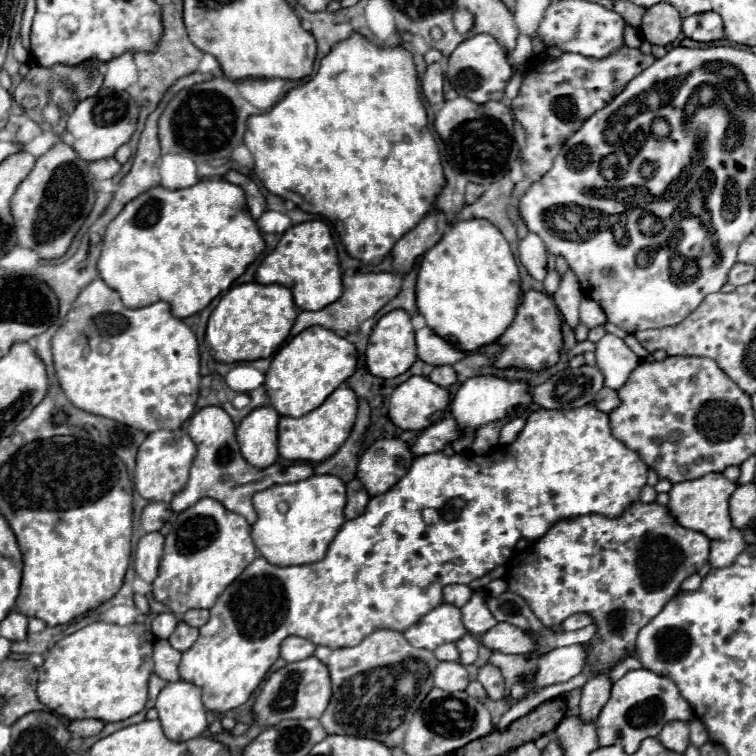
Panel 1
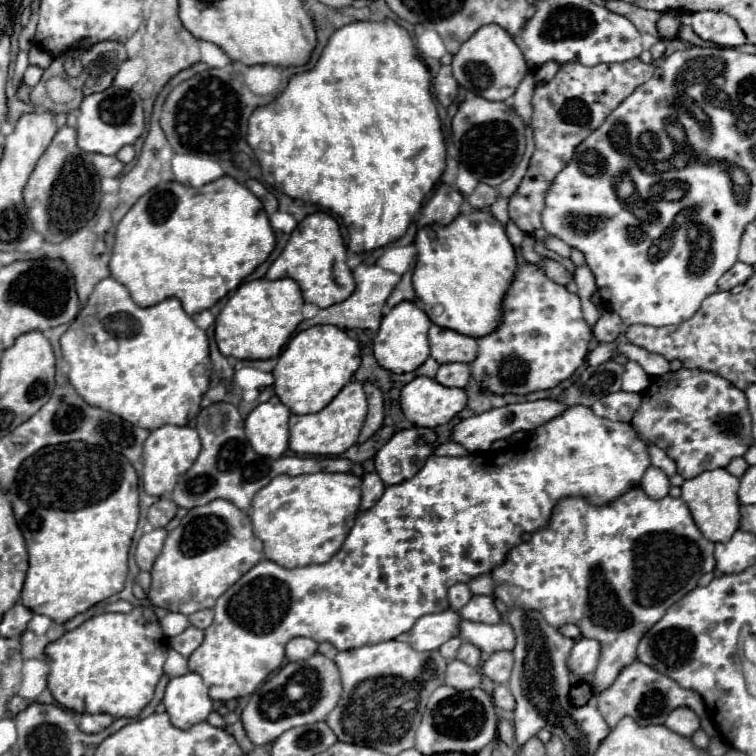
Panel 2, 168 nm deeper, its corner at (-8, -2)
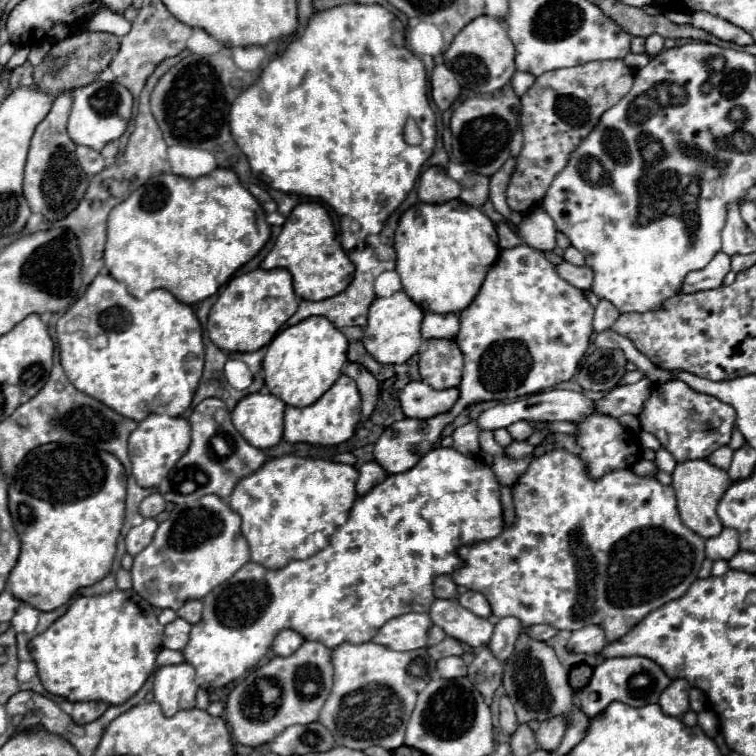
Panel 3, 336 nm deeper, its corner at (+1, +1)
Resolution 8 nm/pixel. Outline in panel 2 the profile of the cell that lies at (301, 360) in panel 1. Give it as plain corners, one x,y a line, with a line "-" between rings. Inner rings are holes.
312,326
298,332
278,356
278,364
272,370
274,390
282,404
286,404
292,414
312,414
320,412
330,400
352,380
360,366
360,348
346,331
336,326

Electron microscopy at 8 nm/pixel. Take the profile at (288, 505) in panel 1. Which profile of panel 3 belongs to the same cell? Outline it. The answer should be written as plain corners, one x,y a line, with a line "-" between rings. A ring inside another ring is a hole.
283,455
269,459
257,473
241,479
229,507
241,515
241,531
251,547
251,561
267,569
281,569
293,559
307,559
321,551
333,531
347,517
355,493
357,469
325,459

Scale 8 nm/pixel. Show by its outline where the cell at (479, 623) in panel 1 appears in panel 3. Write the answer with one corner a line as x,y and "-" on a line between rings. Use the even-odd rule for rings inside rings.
465,591
463,595
459,595
459,603
461,603
465,609
469,609
471,613
479,615
479,617
485,617
485,619
487,619
487,617
491,615
491,607
489,607
485,595
481,595
481,593
477,593
477,591

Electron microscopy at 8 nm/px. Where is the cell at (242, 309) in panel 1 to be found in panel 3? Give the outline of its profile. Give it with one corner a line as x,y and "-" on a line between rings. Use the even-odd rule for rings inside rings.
255,269
233,277
209,311
207,331
211,341
225,351
257,351
271,343
285,321
295,315
299,297
293,291
291,275
285,269

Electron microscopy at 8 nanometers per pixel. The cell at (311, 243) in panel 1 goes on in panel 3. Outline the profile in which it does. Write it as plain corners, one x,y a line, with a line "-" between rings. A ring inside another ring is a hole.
317,201
301,203
289,213
275,241
275,247
269,251
269,255
261,263
261,269
267,269
267,271
277,267
287,269
293,275
295,293
307,301
329,299
341,293
351,283
353,263
349,261
349,255
343,251
341,243
337,241
329,213
325,211
321,203

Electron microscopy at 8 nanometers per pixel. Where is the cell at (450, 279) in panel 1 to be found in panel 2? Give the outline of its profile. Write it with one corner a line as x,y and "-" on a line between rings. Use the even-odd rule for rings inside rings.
474,210
472,214
456,216
450,224
430,224
420,228
414,246
418,248
418,260
412,284
428,318
442,328
458,330
474,338
490,334
500,322
500,302
518,268
514,246
510,244
504,226
488,210

